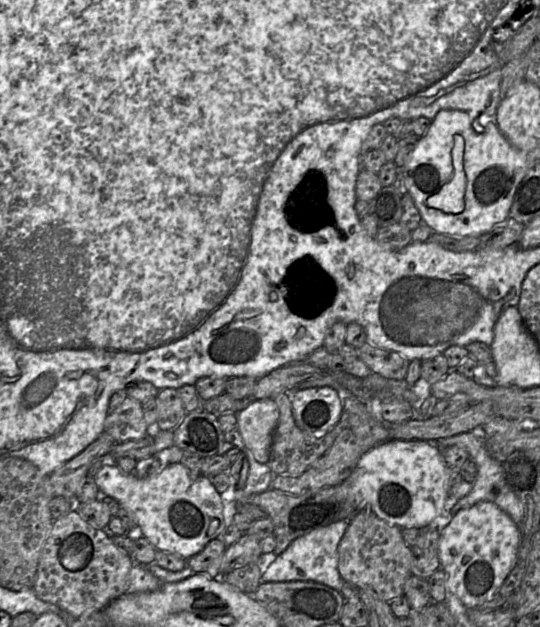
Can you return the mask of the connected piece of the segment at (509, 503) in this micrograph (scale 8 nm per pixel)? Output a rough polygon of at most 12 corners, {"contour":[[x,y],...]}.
{"contour":[[482,427],[431,441],[465,449],[477,467],[469,493],[451,513],[491,502],[517,525],[520,498],[507,485],[502,463],[488,452]]}

